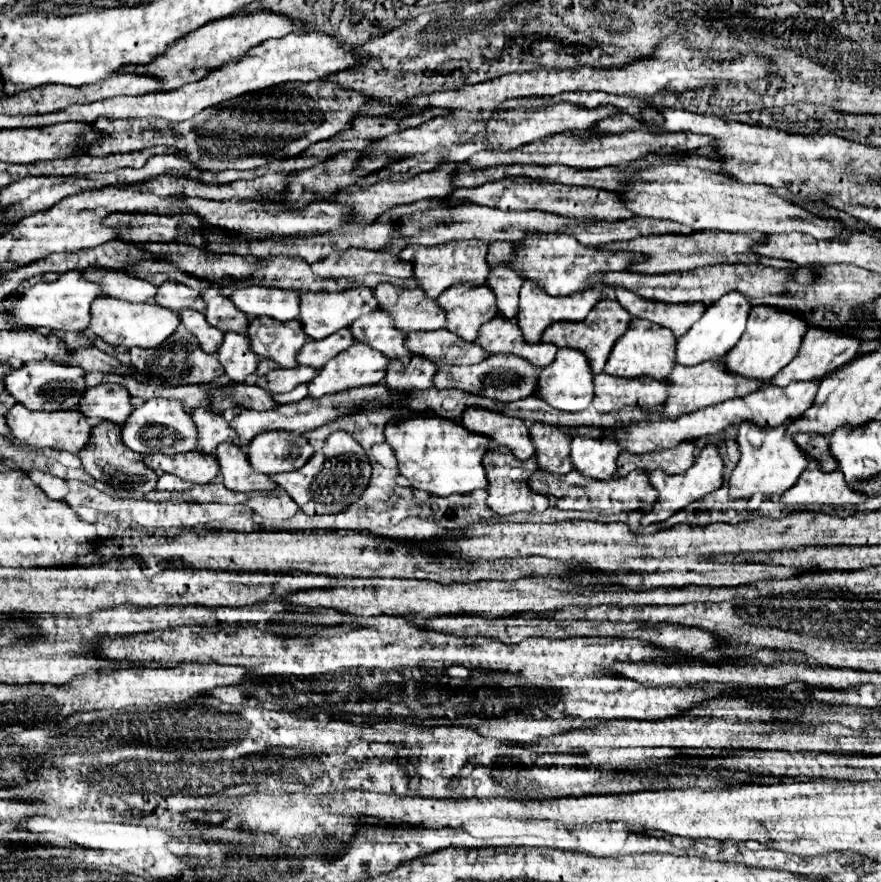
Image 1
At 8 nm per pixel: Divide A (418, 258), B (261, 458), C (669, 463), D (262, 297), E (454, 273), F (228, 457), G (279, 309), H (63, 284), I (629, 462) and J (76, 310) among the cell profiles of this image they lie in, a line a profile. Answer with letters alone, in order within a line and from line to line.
A E
B
C I
D G
F
H J

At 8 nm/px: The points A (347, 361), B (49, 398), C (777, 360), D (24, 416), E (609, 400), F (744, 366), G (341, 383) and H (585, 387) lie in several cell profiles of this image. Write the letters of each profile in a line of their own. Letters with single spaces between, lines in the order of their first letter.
A G
B
C F
D
E
H

